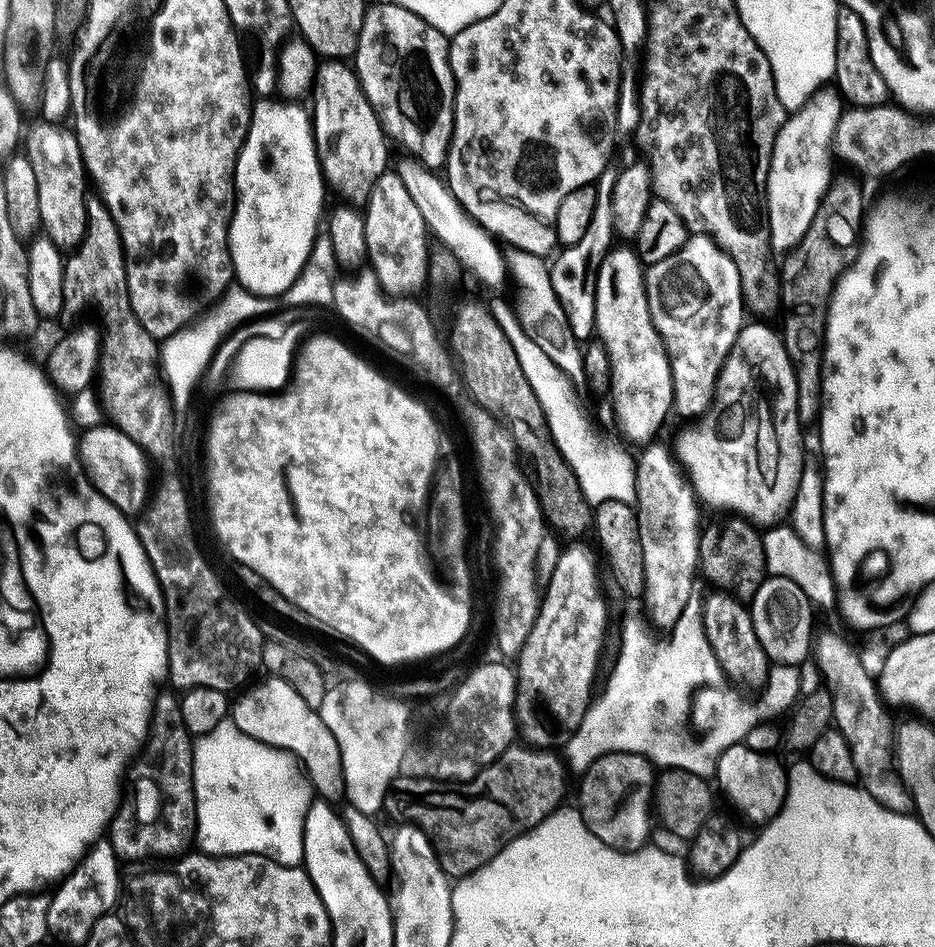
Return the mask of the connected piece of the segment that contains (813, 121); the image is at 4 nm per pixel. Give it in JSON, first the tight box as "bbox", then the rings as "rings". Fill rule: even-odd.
{"bbox":[766,86,842,254],"rings":[[[825,86],[808,101],[805,108],[791,113],[784,121],[772,151],[772,168],[766,178],[768,246],[773,253],[787,254],[794,246],[798,246],[806,230],[810,230],[810,222],[814,222],[814,214],[818,214],[818,206],[823,202],[824,196],[828,193],[828,185],[833,179],[831,170],[832,160],[834,161],[834,141],[841,111],[842,97],[839,91],[835,87]]]}

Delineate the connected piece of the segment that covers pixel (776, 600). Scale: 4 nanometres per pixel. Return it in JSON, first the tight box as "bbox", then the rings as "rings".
{"bbox":[750,575,814,665],"rings":[[[765,575],[764,581],[750,601],[754,634],[758,634],[758,642],[762,642],[762,650],[766,650],[772,664],[803,665],[804,659],[814,652],[814,627],[812,628],[812,612],[814,605],[810,598],[802,592],[801,587],[787,578]]]}

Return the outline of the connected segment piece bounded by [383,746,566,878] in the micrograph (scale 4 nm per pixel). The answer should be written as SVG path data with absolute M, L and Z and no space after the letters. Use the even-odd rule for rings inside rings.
M511 746L492 764L485 766L472 780L464 783L447 783L440 779L424 776L401 775L392 781L383 804L383 811L389 812L396 822L415 824L428 836L440 857L440 864L449 877L468 876L481 868L494 854L498 854L515 836L529 832L561 807L564 796L564 772L566 765L552 750L533 750L528 746Z

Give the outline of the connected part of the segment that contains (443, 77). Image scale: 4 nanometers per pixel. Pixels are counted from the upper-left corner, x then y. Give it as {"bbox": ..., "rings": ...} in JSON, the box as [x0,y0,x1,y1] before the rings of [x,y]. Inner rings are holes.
{"bbox":[354,2,456,170],"rings":[[[395,2],[369,3],[354,57],[356,77],[367,100],[378,110],[387,135],[429,170],[445,167],[452,141],[456,79],[448,61],[448,42],[444,33]]]}

